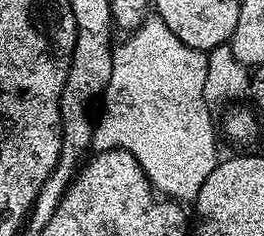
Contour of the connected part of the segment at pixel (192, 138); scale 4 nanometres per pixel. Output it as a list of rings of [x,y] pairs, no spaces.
[[[157,16],[147,17],[146,21],[129,35],[127,42],[120,41],[113,47],[114,63],[112,64],[112,76],[108,81],[105,90],[104,103],[106,107],[102,110],[102,115],[97,116],[96,125],[94,127],[93,149],[99,150],[127,150],[132,152],[134,159],[140,164],[140,168],[146,174],[146,179],[150,185],[154,187],[159,195],[165,196],[171,200],[183,200],[182,198],[197,199],[200,188],[204,184],[204,180],[208,180],[208,176],[212,176],[212,172],[218,167],[220,155],[218,155],[218,142],[214,139],[214,122],[210,119],[211,103],[206,102],[204,96],[204,82],[206,72],[207,55],[203,51],[196,48],[188,48],[180,40],[180,36],[176,36],[176,32],[172,32],[172,28],[168,28],[168,24],[164,24],[164,20]]]

